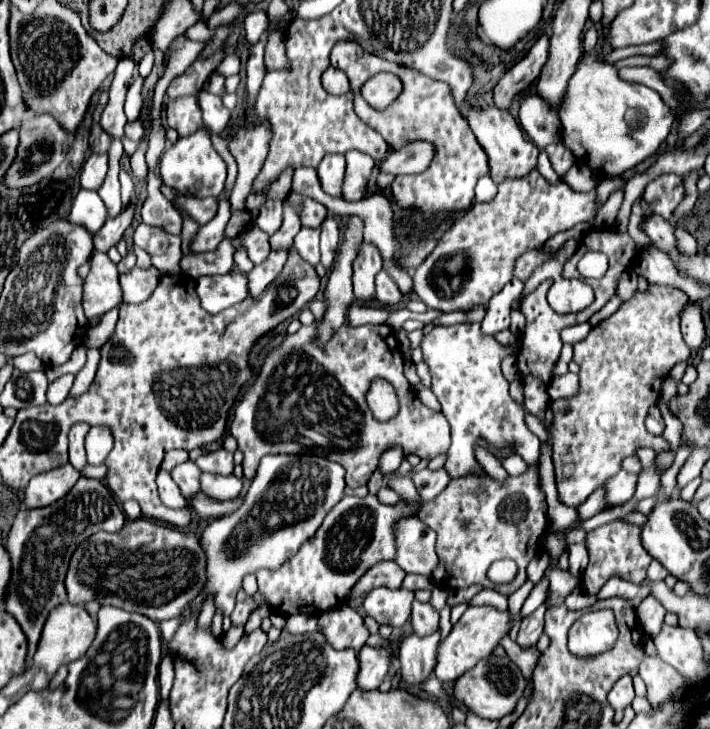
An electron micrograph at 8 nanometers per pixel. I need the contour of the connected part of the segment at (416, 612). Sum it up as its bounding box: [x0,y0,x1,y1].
[410,599,438,637]

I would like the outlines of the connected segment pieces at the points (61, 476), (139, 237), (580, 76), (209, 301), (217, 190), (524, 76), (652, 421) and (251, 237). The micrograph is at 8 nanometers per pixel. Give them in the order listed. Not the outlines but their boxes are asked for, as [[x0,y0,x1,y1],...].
[[24,463,80,509],[134,223,182,275],[560,55,674,177],[196,273,248,315],[160,129,226,197],[494,33,550,109],[645,405,664,435],[236,225,270,265]]

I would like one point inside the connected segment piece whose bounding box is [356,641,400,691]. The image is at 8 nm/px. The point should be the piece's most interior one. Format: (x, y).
(374, 662)

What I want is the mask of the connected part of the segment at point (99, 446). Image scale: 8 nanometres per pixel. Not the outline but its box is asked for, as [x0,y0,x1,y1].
[85,426,114,465]

